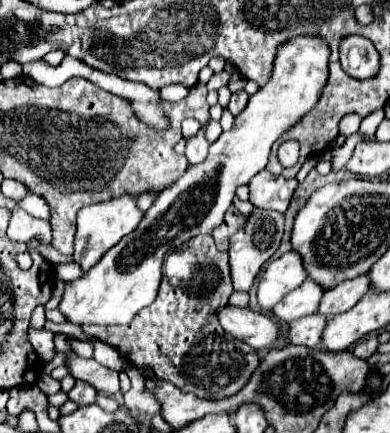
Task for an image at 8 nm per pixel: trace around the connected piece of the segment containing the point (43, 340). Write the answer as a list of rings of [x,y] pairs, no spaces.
[[[29,329],[29,343],[33,345],[35,353],[43,359],[43,361],[51,361],[55,355],[55,347],[53,347],[53,333],[47,329]]]

